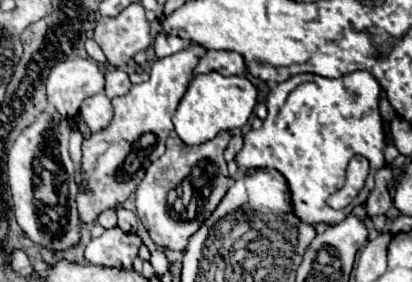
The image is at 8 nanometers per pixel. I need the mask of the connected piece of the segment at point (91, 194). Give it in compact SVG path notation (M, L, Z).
M192 43L184 51L156 59L150 69L148 81L140 85L132 85L132 89L112 99L114 107L114 119L112 123L100 131L92 133L90 139L84 139L82 143L82 171L84 171L84 185L78 191L78 213L80 221L90 223L96 221L96 217L108 209L122 205L130 193L136 191L138 183L144 177L144 171L150 165L150 155L164 153L164 141L174 129L172 115L186 93L192 73L200 57L204 57L204 47Z

